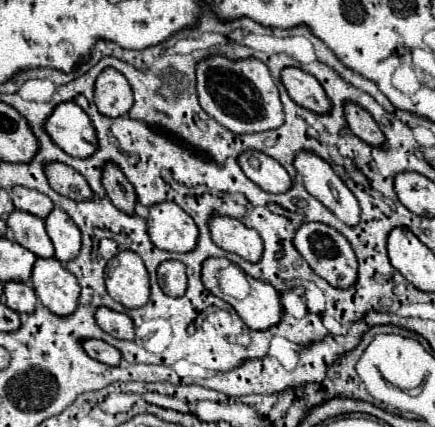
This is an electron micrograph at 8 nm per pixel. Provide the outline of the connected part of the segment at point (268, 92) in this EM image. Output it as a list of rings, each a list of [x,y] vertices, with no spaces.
[[[211,55],[197,63],[197,95],[203,111],[233,133],[257,133],[283,123],[283,107],[269,69],[255,57],[229,59]]]

